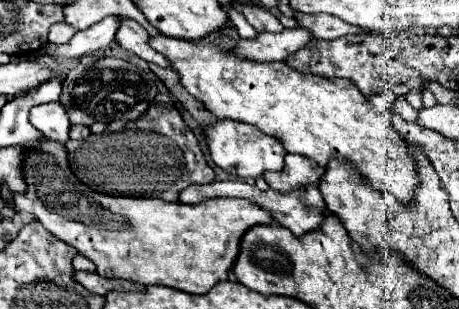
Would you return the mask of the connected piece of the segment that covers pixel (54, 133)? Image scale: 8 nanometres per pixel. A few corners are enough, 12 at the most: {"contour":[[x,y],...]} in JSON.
{"contour":[[59,102],[31,108],[31,124],[67,142],[69,118]]}

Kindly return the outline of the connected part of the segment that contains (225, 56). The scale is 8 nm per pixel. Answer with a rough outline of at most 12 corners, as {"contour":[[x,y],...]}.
{"contour":[[149,38],[217,118],[411,200],[407,142],[349,80]]}

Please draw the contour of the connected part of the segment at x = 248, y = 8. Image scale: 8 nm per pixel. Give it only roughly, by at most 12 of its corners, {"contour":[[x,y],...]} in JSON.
{"contour":[[243,6],[257,32],[281,32],[283,24],[265,8]]}

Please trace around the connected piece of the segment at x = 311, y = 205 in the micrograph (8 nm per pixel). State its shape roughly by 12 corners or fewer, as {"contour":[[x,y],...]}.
{"contour":[[247,182],[191,184],[179,202],[249,198],[295,236],[319,228],[317,186],[261,192]]}

